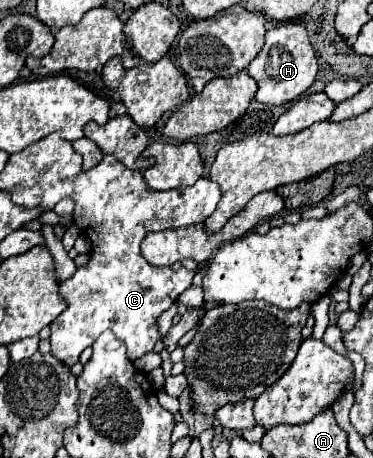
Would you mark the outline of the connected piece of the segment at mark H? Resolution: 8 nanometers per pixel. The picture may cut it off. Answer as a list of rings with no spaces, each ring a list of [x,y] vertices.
[[[290,22],[270,28],[266,32],[266,44],[248,66],[248,74],[258,84],[256,100],[262,104],[276,104],[276,106],[292,102],[298,96],[302,96],[314,84],[316,72],[318,72],[318,60],[310,46],[306,28],[300,22]]]

